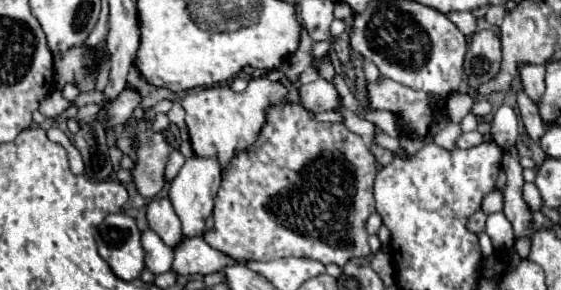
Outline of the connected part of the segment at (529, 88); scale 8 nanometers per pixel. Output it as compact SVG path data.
M525 63L521 69L521 83L523 83L523 89L525 93L537 101L543 91L545 91L545 65L531 65L531 63Z

